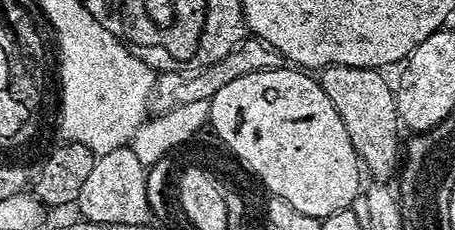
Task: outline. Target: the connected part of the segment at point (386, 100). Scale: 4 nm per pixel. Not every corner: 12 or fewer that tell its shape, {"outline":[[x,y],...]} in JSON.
{"outline":[[380,70],[318,74],[356,157],[376,180],[397,173],[402,123]]}

